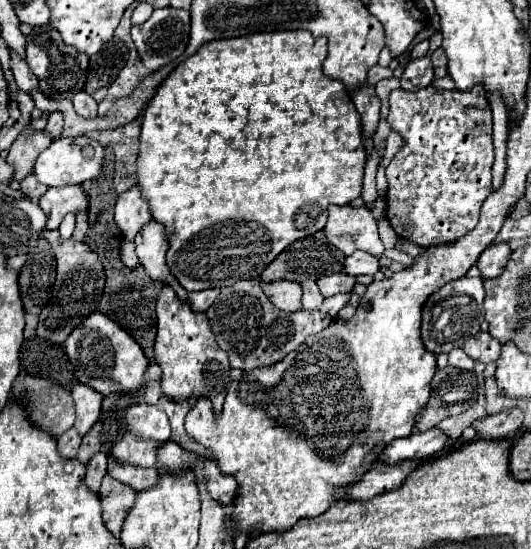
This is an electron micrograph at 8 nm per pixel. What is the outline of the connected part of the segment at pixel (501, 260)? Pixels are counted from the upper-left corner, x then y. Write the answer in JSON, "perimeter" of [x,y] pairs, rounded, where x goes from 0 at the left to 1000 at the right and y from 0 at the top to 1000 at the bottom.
{"perimeter":[[[927,443],[919,454],[911,454],[911,461],[904,464],[904,472],[896,479],[908,505],[911,508],[938,505],[949,494],[960,461],[964,461],[964,454],[957,450],[957,443]]]}

